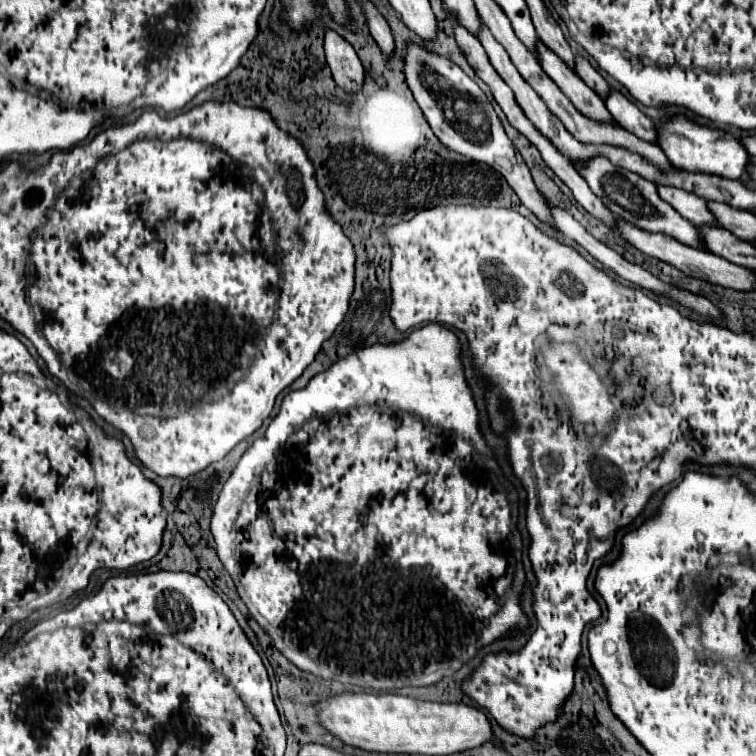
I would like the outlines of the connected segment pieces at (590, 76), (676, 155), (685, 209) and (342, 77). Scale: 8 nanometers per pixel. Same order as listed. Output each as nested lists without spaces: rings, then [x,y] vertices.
[[[575,55],[575,71],[577,71],[577,75],[579,75],[591,89],[597,91],[597,95],[605,97],[605,95],[609,93],[609,85],[607,85],[607,81],[605,81],[605,79],[591,67],[591,63],[589,63],[585,57]]]
[[[683,113],[671,115],[663,125],[659,125],[657,145],[665,151],[673,167],[687,169],[687,171],[701,171],[709,175],[727,177],[727,179],[741,179],[749,163],[749,153],[731,133],[721,129],[711,129],[707,125],[699,125],[687,119]]]
[[[655,183],[657,187],[657,193],[661,199],[665,199],[675,211],[679,211],[687,221],[691,221],[693,225],[701,225],[701,223],[711,223],[715,225],[715,219],[713,215],[709,213],[707,209],[707,203],[689,193],[689,191],[683,191],[683,189],[675,189],[675,187],[669,187],[669,185],[661,185],[661,183]]]
[[[325,29],[323,45],[335,83],[347,91],[357,91],[363,83],[363,65],[351,43],[333,29]]]

